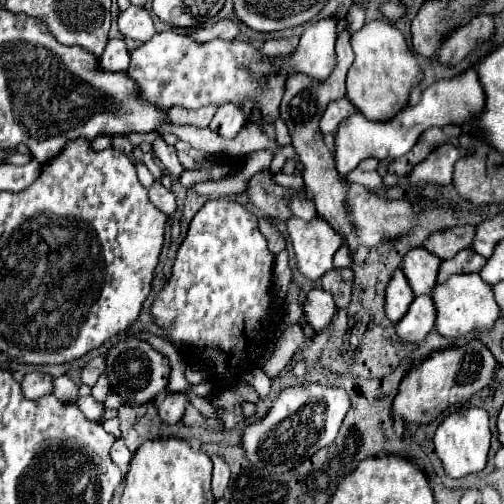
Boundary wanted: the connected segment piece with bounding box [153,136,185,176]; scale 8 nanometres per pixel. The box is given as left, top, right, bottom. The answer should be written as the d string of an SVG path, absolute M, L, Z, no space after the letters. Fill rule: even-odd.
M161 136L155 138L153 142L153 154L159 158L159 162L163 164L163 168L173 174L173 176L181 176L185 172L185 166L177 160L177 154L175 154L175 148L169 146ZM159 142L159 144L157 144Z

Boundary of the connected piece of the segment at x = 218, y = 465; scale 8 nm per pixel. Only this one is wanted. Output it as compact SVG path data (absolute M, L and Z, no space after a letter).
M211 456L211 460L213 460L213 494L215 498L223 498L229 484L229 466L219 456Z

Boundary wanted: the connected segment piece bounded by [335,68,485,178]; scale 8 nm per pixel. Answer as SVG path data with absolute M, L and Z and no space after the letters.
M469 68L455 78L437 80L433 86L425 88L419 106L415 108L407 106L405 114L397 114L389 122L369 121L362 114L355 114L339 126L339 132L335 136L337 170L341 172L343 178L347 178L347 174L367 156L375 156L377 160L401 158L415 146L417 138L427 128L433 128L433 126L443 128L447 124L467 124L473 116L481 114L483 108L485 108L485 92L479 82L477 68Z

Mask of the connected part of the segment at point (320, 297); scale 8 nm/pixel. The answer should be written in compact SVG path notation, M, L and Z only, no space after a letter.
M313 288L307 294L307 300L303 306L305 306L305 318L315 332L321 332L323 328L327 328L331 318L337 312L337 306L333 302L333 294L323 288Z

